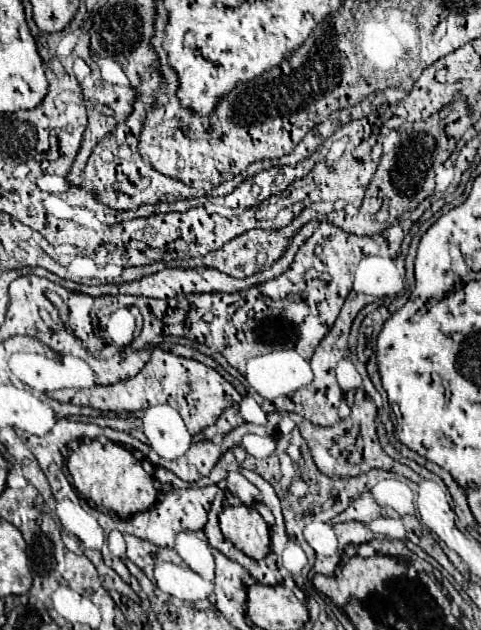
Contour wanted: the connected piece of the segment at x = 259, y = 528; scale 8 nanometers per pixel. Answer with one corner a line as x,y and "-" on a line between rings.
240,504
220,512
220,530
246,556
260,560
270,550
270,528
256,508

